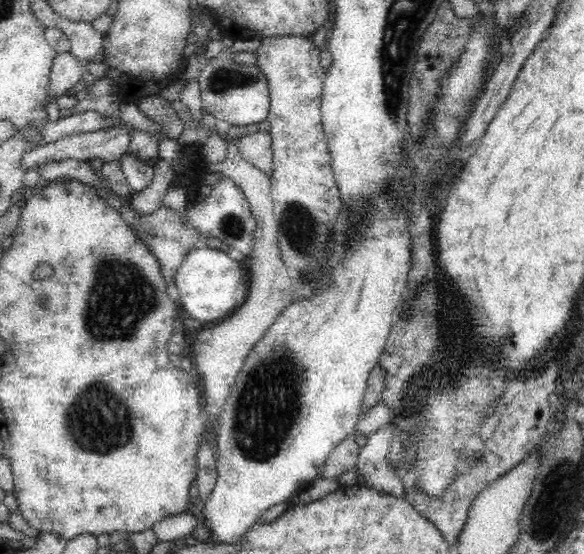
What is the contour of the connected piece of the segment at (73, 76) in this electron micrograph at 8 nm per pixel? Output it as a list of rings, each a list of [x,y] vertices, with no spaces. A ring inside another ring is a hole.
[[[70,52],[57,53],[50,73],[49,97],[60,97],[82,80],[85,69]]]

